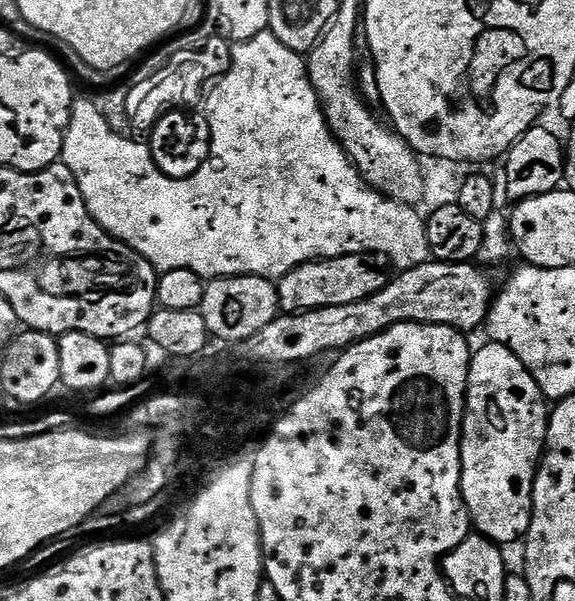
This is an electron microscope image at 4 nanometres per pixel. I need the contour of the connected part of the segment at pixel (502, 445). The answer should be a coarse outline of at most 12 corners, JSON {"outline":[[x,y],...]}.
{"outline":[[495,341],[473,350],[462,498],[495,545],[534,514],[548,402]]}

